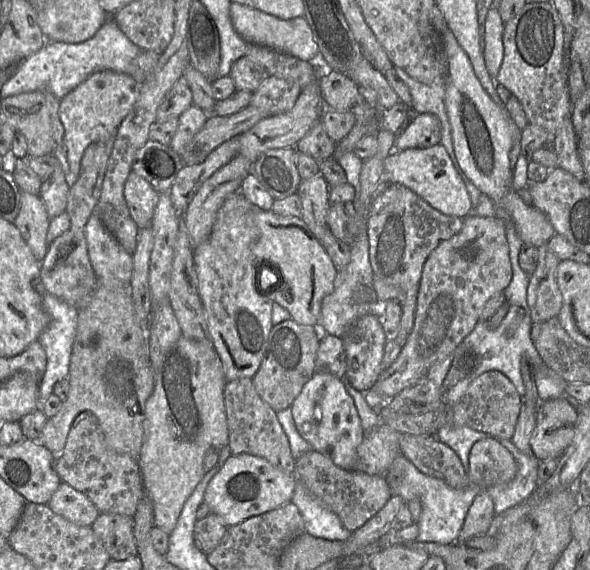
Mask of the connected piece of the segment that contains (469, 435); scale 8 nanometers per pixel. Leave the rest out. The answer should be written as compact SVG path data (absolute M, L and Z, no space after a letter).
M446 426L438 430L435 437L456 452L467 473L469 470L469 455L472 446L478 440L491 436L466 426Z

